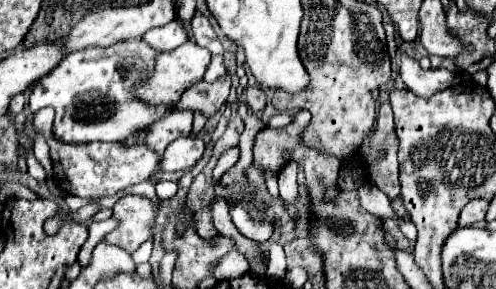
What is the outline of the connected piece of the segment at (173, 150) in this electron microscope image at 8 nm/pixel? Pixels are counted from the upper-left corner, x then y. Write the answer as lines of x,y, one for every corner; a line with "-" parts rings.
180,137
174,143
166,147
166,151
160,155
158,169
160,171
180,171
180,169
190,169
196,165
196,161
201,159
206,145
198,137

